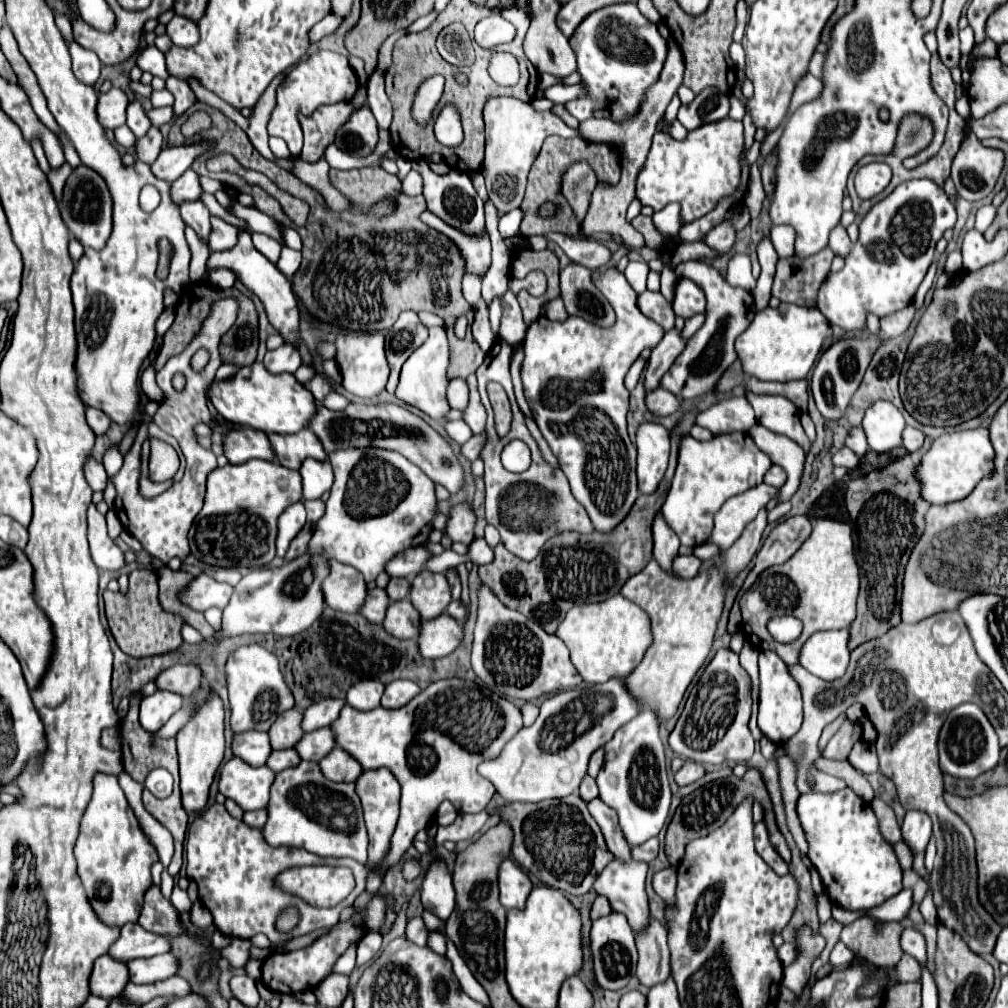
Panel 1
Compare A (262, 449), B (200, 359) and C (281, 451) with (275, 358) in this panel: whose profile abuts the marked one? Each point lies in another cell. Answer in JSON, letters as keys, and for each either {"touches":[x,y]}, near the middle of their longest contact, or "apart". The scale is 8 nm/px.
{"A":"apart","B":"apart","C":"apart"}

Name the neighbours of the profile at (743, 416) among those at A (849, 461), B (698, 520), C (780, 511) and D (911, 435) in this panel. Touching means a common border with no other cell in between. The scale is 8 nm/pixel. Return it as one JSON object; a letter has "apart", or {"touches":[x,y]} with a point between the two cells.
{"A":"apart","B":{"touches":[730,432]},"C":"apart","D":"apart"}

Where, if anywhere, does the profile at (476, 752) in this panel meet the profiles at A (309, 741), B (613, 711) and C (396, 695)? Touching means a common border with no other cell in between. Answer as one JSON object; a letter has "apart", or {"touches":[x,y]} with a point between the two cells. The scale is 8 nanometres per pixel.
{"A":{"touches":[333,735]},"B":{"touches":[492,759]},"C":{"touches":[400,706]}}

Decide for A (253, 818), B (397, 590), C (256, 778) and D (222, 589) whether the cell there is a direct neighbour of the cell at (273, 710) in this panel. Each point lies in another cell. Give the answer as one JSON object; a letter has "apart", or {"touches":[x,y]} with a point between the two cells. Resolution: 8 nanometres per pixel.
{"A":"apart","B":"apart","C":"apart","D":"apart"}

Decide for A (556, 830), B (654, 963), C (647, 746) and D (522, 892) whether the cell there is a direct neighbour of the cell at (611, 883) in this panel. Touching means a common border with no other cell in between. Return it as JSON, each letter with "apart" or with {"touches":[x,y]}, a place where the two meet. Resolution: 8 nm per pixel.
{"A":{"touches":[604,840]},"B":{"touches":[644,925]},"C":{"touches":[617,821]},"D":"apart"}

